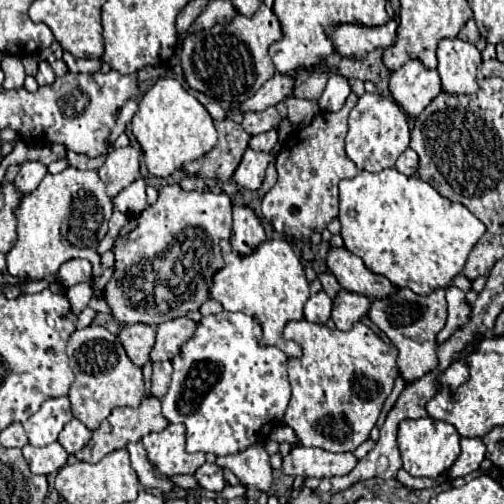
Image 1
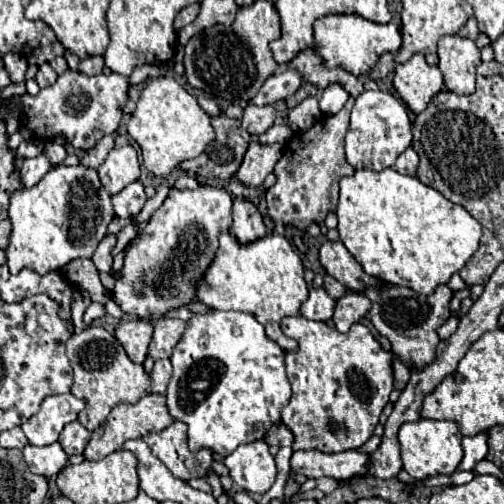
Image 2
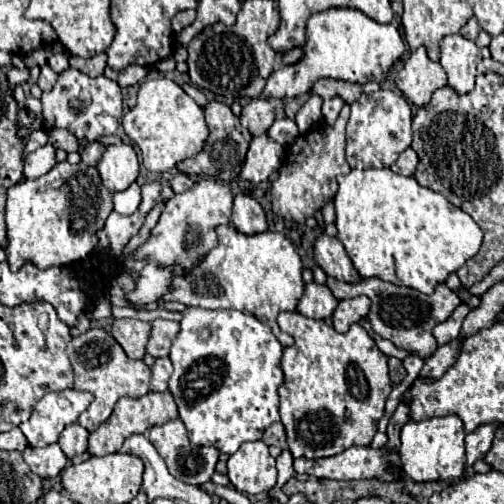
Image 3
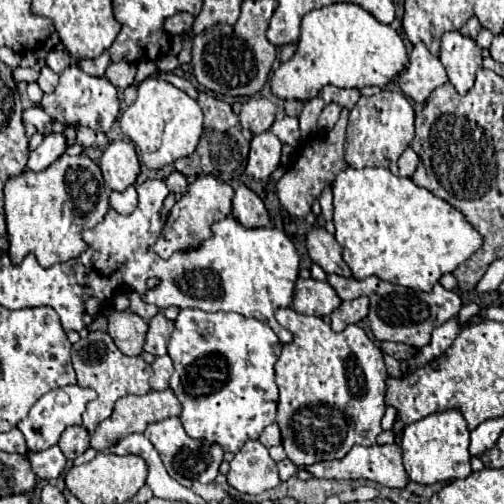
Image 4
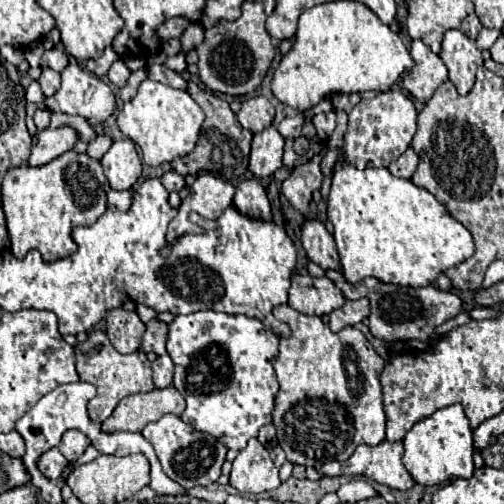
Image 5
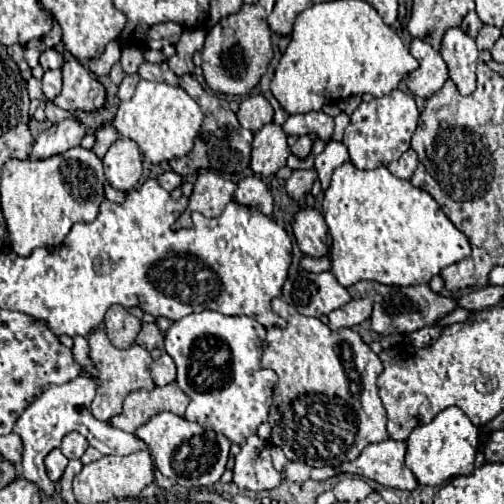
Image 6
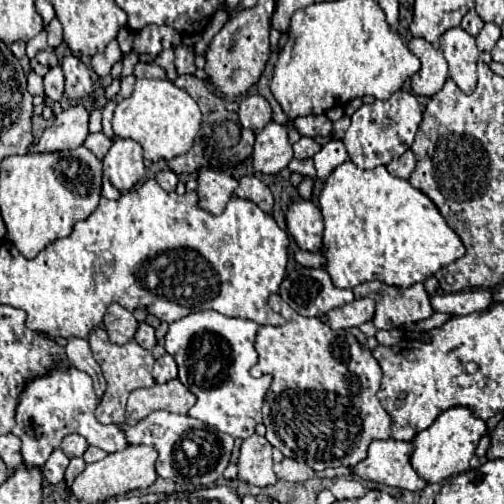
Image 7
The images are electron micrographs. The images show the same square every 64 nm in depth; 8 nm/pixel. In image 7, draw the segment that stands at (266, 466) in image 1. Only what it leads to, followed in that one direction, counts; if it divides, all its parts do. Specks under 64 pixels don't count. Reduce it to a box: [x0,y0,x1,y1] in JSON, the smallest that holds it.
[238,434,276,486]

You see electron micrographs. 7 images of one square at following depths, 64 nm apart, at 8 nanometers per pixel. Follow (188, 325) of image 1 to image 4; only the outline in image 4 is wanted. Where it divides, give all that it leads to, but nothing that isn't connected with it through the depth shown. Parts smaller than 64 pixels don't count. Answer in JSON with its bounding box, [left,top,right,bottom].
[144,312,174,356]

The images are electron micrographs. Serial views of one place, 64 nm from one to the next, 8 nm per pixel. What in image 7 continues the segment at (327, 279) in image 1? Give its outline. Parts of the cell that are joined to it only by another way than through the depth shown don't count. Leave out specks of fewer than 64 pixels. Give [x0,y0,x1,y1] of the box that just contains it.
[354,282,434,330]

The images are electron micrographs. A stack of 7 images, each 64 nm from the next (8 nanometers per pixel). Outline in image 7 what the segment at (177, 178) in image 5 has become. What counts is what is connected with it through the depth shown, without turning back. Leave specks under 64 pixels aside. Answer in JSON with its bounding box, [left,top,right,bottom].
[156,170,178,190]

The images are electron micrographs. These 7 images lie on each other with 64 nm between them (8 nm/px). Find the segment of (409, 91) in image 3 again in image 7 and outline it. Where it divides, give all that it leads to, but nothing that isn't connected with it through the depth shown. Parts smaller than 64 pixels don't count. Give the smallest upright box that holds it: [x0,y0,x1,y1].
[408,38,448,96]

